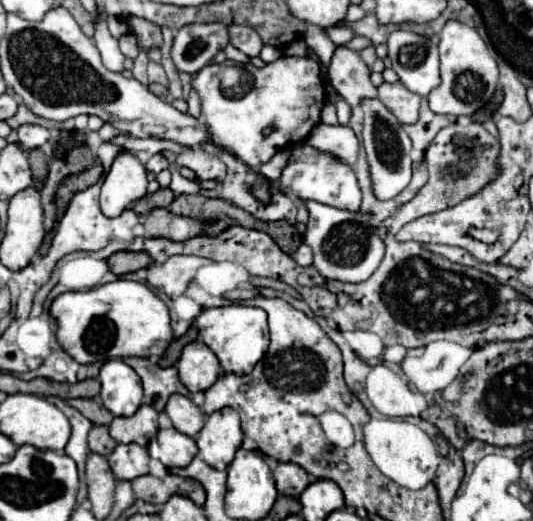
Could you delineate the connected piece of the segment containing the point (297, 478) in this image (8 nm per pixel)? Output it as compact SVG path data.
M279 463L273 471L273 477L279 493L287 497L299 497L303 489L311 483L309 473L305 473L305 469L301 469L295 463Z

